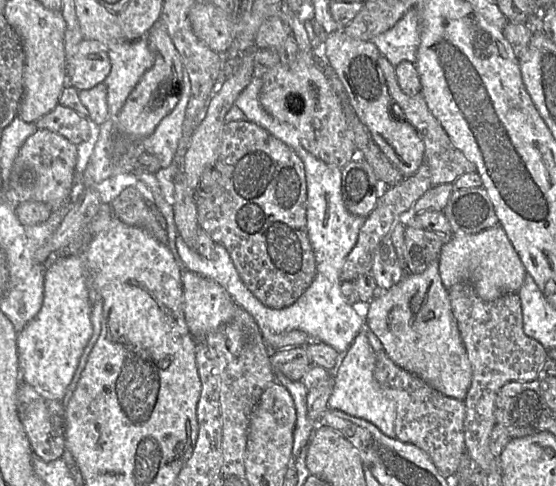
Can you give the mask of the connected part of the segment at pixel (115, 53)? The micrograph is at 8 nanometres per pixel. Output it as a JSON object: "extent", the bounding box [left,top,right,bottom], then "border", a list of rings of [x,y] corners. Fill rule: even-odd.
{"extent":[104,37,155,119],"border":[[[146,37],[117,42],[107,49],[111,70],[104,83],[107,87],[109,118],[115,119],[131,91],[154,65],[155,56],[149,49]]]}

